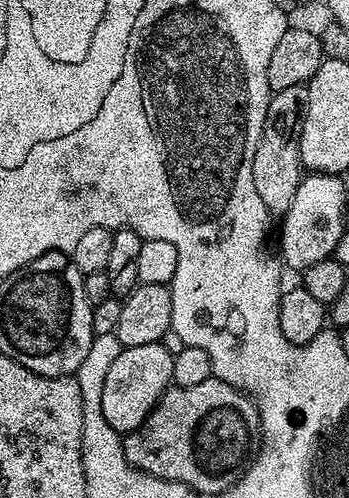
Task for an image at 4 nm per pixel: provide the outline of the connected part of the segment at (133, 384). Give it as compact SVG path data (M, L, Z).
M160 342L123 347L122 352L109 366L108 377L104 380L101 404L104 421L108 421L108 425L112 425L114 431L119 433L137 431L150 416L150 410L170 390L174 382L172 377L174 351L166 346L165 342Z

